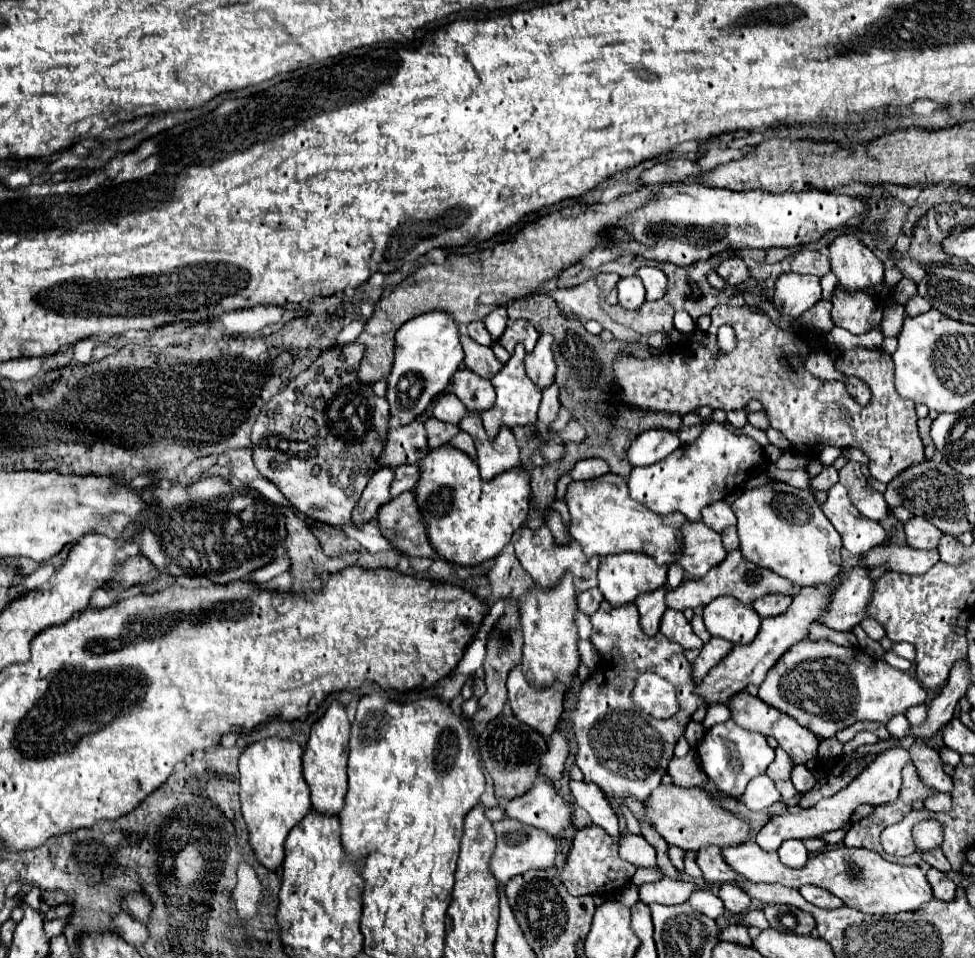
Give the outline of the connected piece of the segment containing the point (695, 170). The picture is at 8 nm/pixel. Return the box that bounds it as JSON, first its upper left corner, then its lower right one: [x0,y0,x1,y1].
[640,158,700,185]

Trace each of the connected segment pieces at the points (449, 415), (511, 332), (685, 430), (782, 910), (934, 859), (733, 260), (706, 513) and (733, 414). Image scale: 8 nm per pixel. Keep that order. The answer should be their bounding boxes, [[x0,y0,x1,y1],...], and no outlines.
[[432,391,466,425],[498,319,538,353],[678,425,702,445],[764,905,816,935],[924,847,952,873],[716,257,748,287],[702,501,736,533],[726,409,746,429]]

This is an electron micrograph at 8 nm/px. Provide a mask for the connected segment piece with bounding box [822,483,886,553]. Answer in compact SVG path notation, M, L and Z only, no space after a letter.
M840 483L828 489L828 499L822 505L824 515L830 519L834 529L842 537L842 545L848 553L866 553L880 545L886 537L880 523L866 519L852 505L848 491Z

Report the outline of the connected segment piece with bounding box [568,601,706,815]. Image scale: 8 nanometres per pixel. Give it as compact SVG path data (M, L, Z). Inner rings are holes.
M602 601L600 609L594 615L590 615L590 621L592 621L590 641L594 643L596 651L600 653L600 663L590 673L590 677L586 681L582 681L576 703L568 711L568 725L570 725L570 731L572 731L576 747L578 747L576 749L576 765L580 767L584 781L596 783L604 791L612 809L618 815L622 815L622 805L626 803L628 797L634 797L638 801L646 801L652 795L652 791L660 785L660 779L666 773L668 761L674 757L676 739L684 733L686 723L690 721L692 713L698 707L706 705L706 699L700 693L696 693L698 681L692 677L692 665L684 657L684 647L666 639L660 633L656 633L654 637L644 635L642 627L640 627L640 615L638 615L638 609L634 603L626 603L624 607L614 609L608 601ZM644 671L652 671L652 673L668 679L676 687L680 711L672 719L664 719L664 721L660 721L660 719L608 719L614 713L624 713L624 715L634 713L634 707L630 701L630 691L632 691L632 683L636 683L636 677Z

